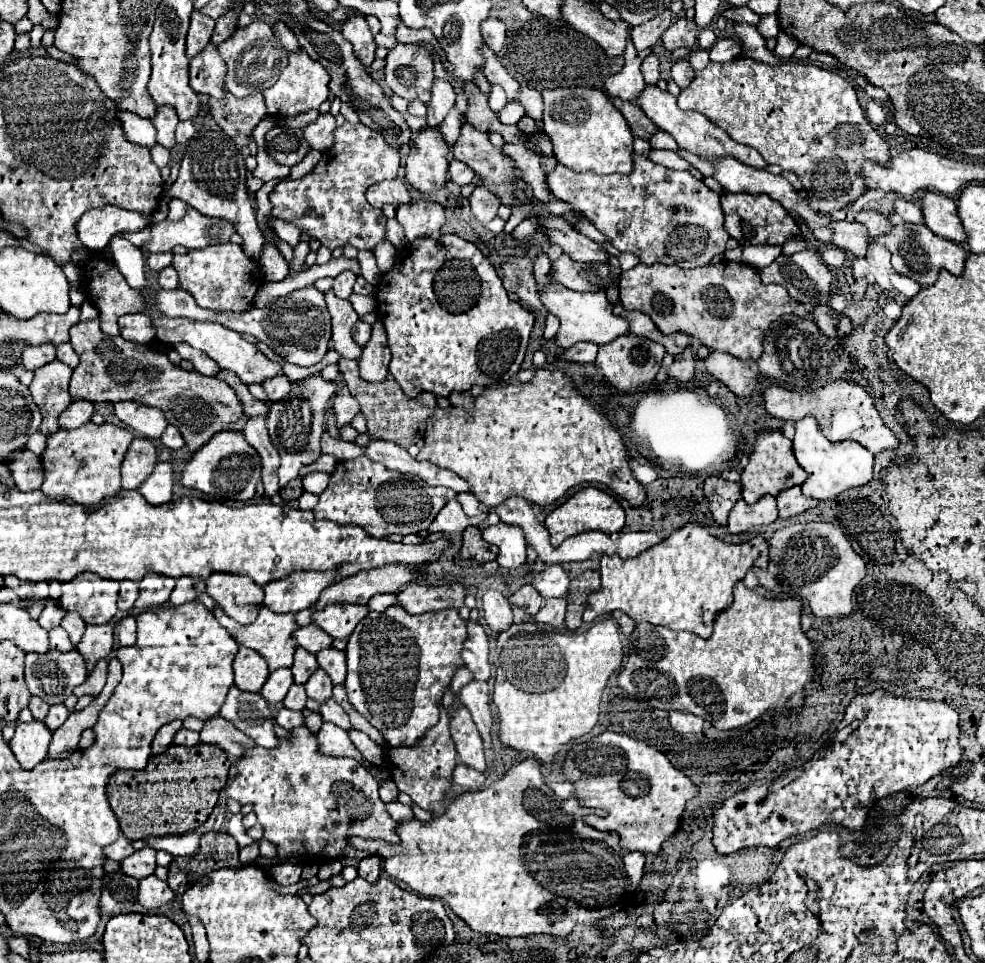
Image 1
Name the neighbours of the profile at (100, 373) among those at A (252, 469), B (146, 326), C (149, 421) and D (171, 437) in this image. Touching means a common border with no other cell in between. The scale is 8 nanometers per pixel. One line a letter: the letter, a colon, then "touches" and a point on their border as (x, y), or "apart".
A: touches (208, 440)
B: touches (133, 342)
C: touches (147, 406)
D: touches (178, 431)

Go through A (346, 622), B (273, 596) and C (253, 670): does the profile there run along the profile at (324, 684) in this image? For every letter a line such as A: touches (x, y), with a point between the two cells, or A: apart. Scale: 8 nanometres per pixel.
A: apart
B: apart
C: apart

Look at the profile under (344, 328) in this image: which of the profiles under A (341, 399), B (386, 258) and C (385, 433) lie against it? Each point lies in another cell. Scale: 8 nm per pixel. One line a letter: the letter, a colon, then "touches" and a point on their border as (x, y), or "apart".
A: apart
B: apart
C: touches (348, 358)

